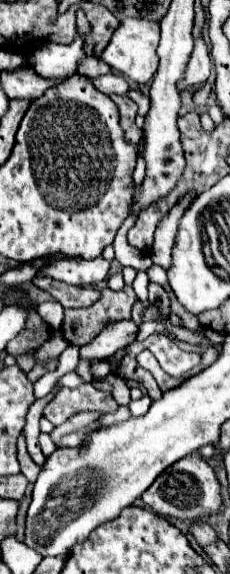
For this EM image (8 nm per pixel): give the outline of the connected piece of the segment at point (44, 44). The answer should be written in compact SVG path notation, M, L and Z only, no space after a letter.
M84 16L78 20L78 36L72 44L56 44L50 40L36 42L30 50L30 66L42 78L68 78L76 74L76 64L84 56L84 36L88 34L88 22Z

